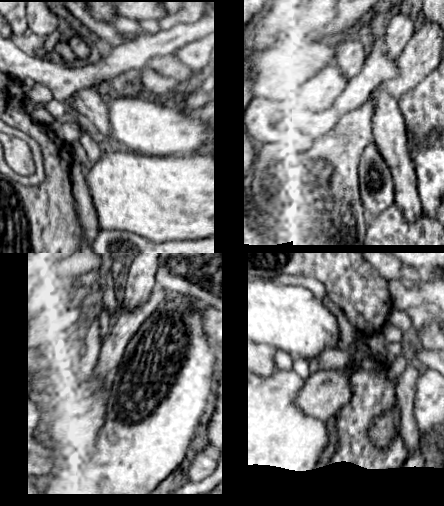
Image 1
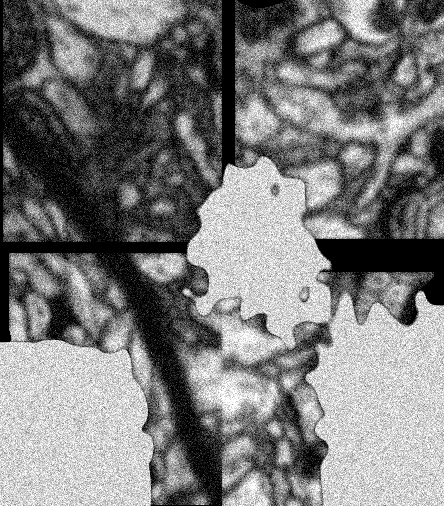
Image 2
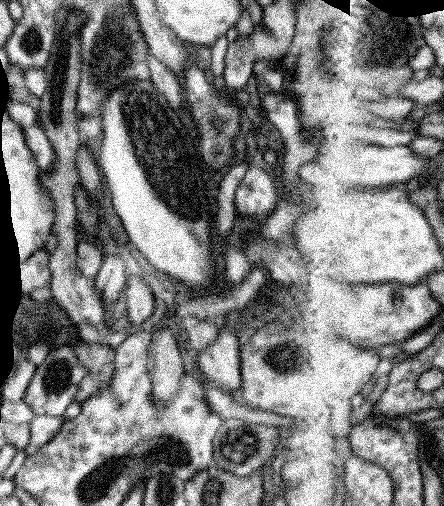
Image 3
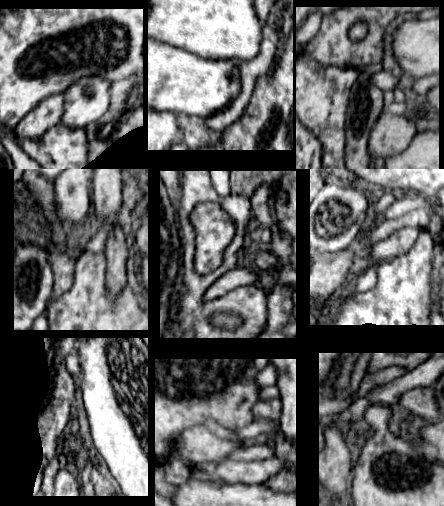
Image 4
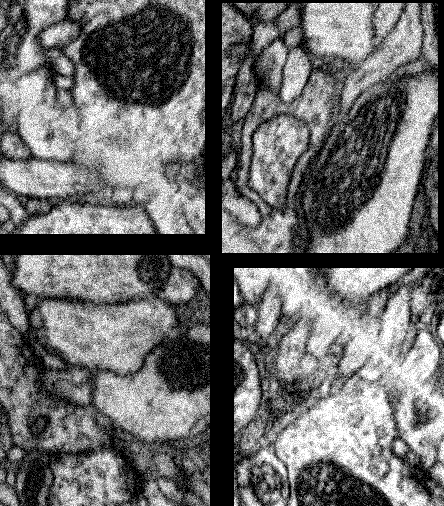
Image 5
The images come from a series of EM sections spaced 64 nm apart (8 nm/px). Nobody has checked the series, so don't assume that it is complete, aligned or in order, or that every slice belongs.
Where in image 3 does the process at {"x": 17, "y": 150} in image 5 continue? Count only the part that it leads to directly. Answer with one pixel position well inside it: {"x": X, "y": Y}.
{"x": 425, "y": 145}

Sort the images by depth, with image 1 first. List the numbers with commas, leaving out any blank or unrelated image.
1, 2, 3, 4, 5

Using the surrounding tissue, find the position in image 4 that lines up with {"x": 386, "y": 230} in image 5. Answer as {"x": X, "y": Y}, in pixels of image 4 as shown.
{"x": 105, "y": 431}

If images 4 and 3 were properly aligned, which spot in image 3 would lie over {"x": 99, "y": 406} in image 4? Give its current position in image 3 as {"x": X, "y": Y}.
{"x": 114, "y": 163}

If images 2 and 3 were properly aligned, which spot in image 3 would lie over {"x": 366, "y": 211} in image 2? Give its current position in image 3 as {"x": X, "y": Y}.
{"x": 422, "y": 200}

